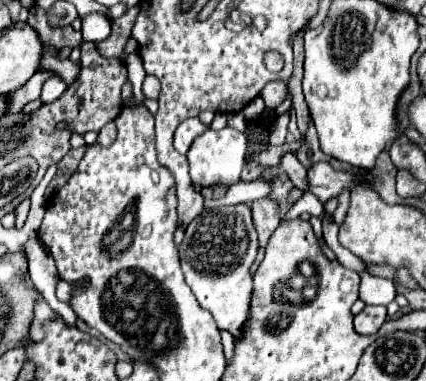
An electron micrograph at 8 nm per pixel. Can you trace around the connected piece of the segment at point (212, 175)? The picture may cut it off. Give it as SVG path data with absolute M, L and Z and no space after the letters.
M225 126L223 130L207 130L203 132L189 148L187 152L189 160L189 174L191 180L199 186L231 186L241 180L241 172L249 162L249 150L247 150L247 136L235 128Z

